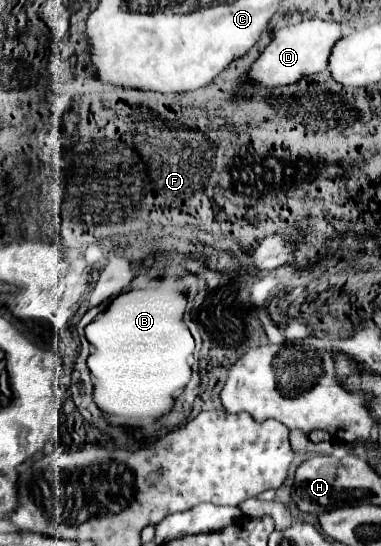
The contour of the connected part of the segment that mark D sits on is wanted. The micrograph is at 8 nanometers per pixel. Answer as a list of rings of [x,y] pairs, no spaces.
[[[306,19],[296,25],[288,25],[280,29],[272,43],[264,49],[264,53],[258,57],[258,61],[250,69],[250,79],[256,83],[262,83],[266,87],[278,87],[278,85],[290,85],[306,75],[320,73],[330,63],[330,53],[334,45],[344,37],[342,25],[336,21],[324,21],[324,19]]]

